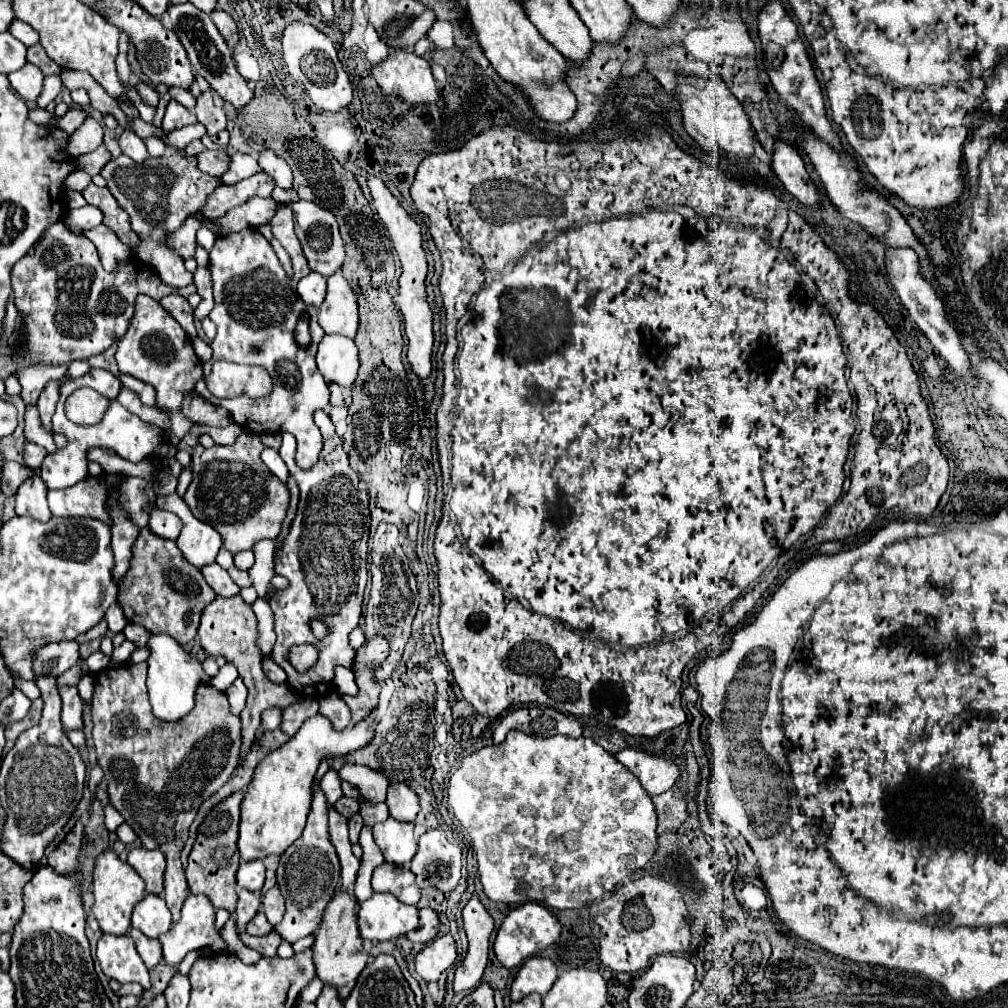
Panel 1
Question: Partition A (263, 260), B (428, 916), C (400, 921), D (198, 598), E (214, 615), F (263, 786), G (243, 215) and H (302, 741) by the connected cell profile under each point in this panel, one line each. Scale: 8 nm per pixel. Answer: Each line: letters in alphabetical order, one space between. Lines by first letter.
A
B
C
D
E
F H
G

